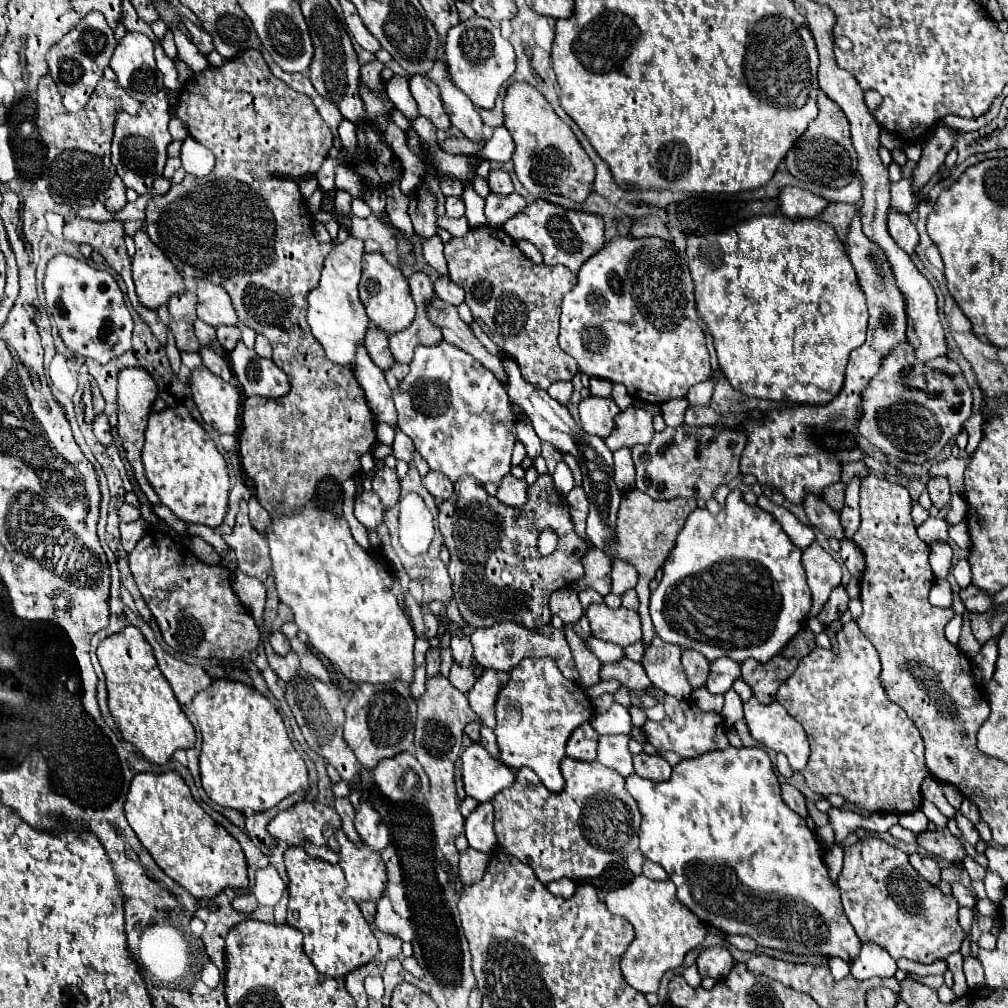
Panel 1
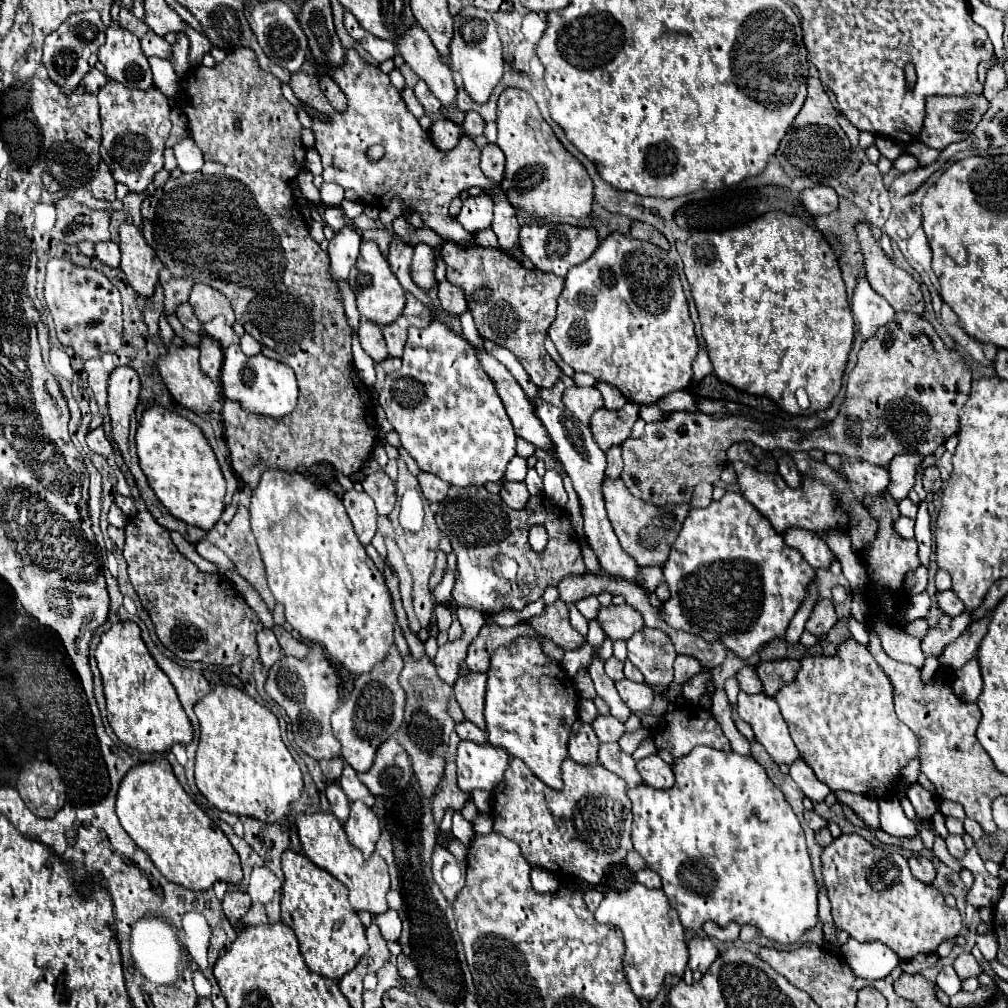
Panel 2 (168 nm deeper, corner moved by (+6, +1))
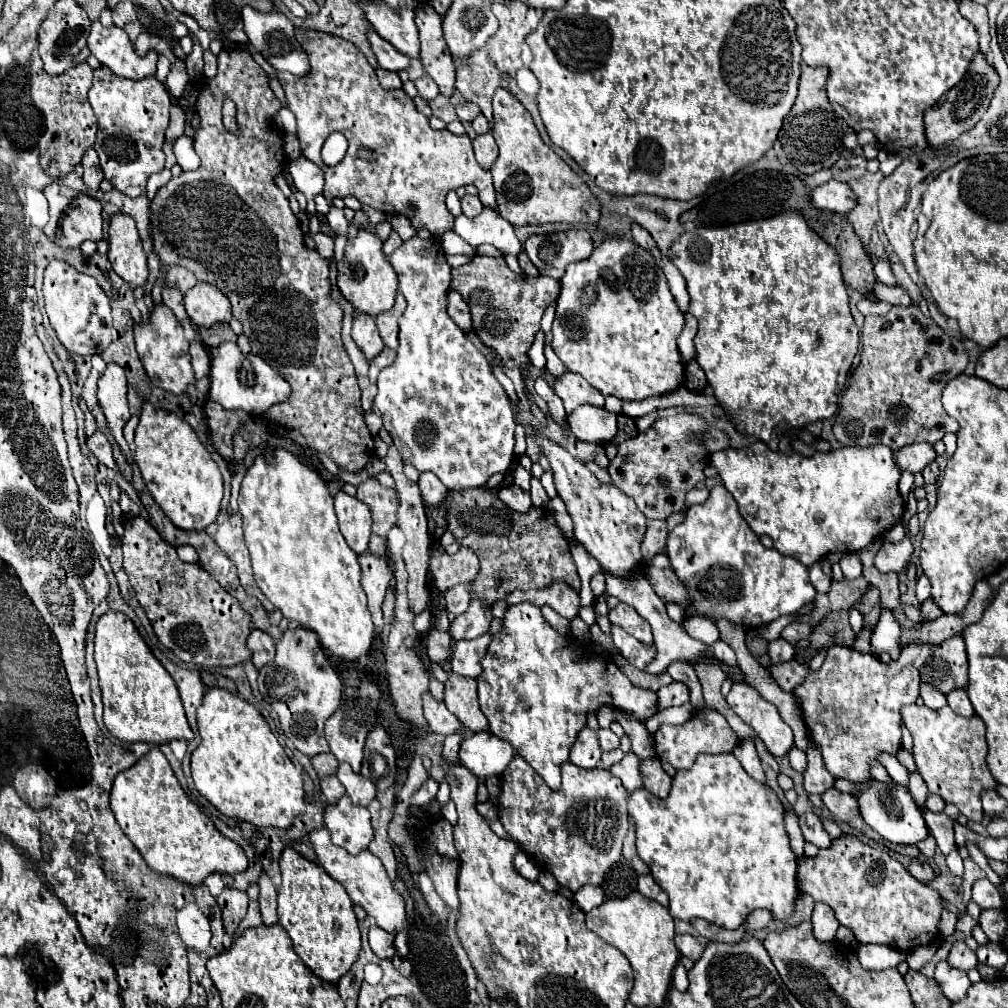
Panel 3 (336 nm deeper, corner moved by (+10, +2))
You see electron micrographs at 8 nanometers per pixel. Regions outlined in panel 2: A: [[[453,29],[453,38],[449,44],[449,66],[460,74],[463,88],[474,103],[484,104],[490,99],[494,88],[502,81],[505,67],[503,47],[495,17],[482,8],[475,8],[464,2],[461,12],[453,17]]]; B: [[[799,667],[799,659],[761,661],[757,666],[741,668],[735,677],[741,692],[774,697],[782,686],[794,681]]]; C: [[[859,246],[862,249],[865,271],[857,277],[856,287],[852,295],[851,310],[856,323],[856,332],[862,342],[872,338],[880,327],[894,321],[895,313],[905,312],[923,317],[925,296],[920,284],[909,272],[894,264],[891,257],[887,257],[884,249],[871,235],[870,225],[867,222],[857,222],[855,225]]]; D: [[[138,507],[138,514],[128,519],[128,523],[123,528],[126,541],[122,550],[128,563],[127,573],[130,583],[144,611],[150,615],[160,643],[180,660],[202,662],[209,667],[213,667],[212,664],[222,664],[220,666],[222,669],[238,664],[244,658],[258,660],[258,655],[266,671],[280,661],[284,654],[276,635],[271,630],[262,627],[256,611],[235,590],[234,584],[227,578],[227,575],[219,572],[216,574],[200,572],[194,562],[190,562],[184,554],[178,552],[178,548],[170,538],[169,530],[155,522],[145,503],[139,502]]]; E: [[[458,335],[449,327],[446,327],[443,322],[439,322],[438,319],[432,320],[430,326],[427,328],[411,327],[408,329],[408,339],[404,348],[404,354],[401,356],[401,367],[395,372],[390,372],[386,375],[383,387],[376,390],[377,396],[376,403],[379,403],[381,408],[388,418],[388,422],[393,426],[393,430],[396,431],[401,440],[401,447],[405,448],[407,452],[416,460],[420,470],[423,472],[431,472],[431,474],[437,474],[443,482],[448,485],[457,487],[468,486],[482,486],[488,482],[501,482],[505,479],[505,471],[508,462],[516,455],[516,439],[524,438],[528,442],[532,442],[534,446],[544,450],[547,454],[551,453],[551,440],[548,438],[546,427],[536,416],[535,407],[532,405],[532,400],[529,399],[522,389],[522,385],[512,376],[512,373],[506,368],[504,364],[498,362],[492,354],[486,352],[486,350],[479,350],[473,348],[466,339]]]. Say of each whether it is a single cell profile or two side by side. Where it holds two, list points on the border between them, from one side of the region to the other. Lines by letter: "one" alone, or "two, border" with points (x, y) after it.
A: one
B: two, border (755, 666), (754, 671), (759, 677), (761, 692)
C: two, border (864, 275), (871, 287), (895, 312)
D: two, border (261, 626), (256, 632), (259, 654)
E: two, border (473, 348), (482, 368), (499, 395), (511, 422), (513, 432), (517, 436)

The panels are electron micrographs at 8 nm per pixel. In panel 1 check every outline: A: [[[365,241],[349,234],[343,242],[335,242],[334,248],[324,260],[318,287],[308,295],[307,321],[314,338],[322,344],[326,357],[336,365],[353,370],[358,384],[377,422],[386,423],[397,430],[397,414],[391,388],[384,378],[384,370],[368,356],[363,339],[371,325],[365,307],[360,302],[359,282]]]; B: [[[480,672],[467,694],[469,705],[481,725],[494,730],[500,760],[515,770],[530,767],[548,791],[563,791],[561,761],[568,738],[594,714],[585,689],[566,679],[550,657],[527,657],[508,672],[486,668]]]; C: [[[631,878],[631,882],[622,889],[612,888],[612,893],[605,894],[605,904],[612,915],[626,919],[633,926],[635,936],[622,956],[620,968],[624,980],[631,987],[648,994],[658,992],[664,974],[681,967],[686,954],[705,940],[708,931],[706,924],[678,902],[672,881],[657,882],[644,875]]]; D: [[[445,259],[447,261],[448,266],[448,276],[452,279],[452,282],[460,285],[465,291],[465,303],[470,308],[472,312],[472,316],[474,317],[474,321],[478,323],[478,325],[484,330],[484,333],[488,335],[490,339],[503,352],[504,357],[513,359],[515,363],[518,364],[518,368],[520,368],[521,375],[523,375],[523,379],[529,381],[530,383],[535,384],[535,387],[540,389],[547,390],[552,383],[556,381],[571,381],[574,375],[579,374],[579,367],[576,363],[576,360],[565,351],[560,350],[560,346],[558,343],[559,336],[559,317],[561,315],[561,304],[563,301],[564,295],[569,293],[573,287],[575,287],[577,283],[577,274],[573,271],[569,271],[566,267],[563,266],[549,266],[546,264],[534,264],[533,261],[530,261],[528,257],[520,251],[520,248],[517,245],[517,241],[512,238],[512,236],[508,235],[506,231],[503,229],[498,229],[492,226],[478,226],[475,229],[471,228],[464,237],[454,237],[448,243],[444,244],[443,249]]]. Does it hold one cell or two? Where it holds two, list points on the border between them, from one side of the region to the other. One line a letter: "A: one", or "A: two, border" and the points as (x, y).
A: two, border (362, 342), (360, 341), (355, 346), (353, 370)
B: two, border (507, 672), (508, 680), (500, 688), (494, 703), (494, 729)
C: one
D: one

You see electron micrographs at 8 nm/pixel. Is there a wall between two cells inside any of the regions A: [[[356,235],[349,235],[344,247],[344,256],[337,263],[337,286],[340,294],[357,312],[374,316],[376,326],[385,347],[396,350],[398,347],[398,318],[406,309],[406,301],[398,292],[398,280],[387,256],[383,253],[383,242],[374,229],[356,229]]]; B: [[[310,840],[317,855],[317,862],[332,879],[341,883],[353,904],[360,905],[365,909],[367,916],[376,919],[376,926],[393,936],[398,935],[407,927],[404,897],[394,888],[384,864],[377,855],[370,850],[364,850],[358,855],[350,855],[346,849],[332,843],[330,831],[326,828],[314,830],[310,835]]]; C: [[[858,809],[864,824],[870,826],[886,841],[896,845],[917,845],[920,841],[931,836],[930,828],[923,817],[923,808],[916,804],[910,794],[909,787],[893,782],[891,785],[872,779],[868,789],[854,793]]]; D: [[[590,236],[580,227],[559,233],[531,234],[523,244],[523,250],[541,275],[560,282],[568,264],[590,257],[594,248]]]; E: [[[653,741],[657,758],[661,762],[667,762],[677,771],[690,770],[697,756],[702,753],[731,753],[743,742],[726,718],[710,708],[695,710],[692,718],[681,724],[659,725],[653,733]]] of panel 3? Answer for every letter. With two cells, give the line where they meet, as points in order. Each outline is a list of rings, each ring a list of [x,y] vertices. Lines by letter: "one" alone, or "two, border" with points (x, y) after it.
A: two, border (397, 291), (391, 307), (374, 316)
B: one
C: one
D: one
E: one

